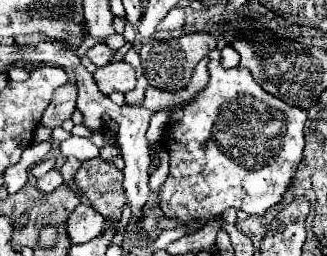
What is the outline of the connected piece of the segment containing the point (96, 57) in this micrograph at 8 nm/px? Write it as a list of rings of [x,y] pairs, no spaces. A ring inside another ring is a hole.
[[[96,43],[94,47],[90,47],[90,49],[86,51],[86,57],[88,57],[96,67],[108,65],[110,59],[112,59],[112,55],[114,55],[114,51],[110,51],[110,47],[104,45],[104,43]]]

